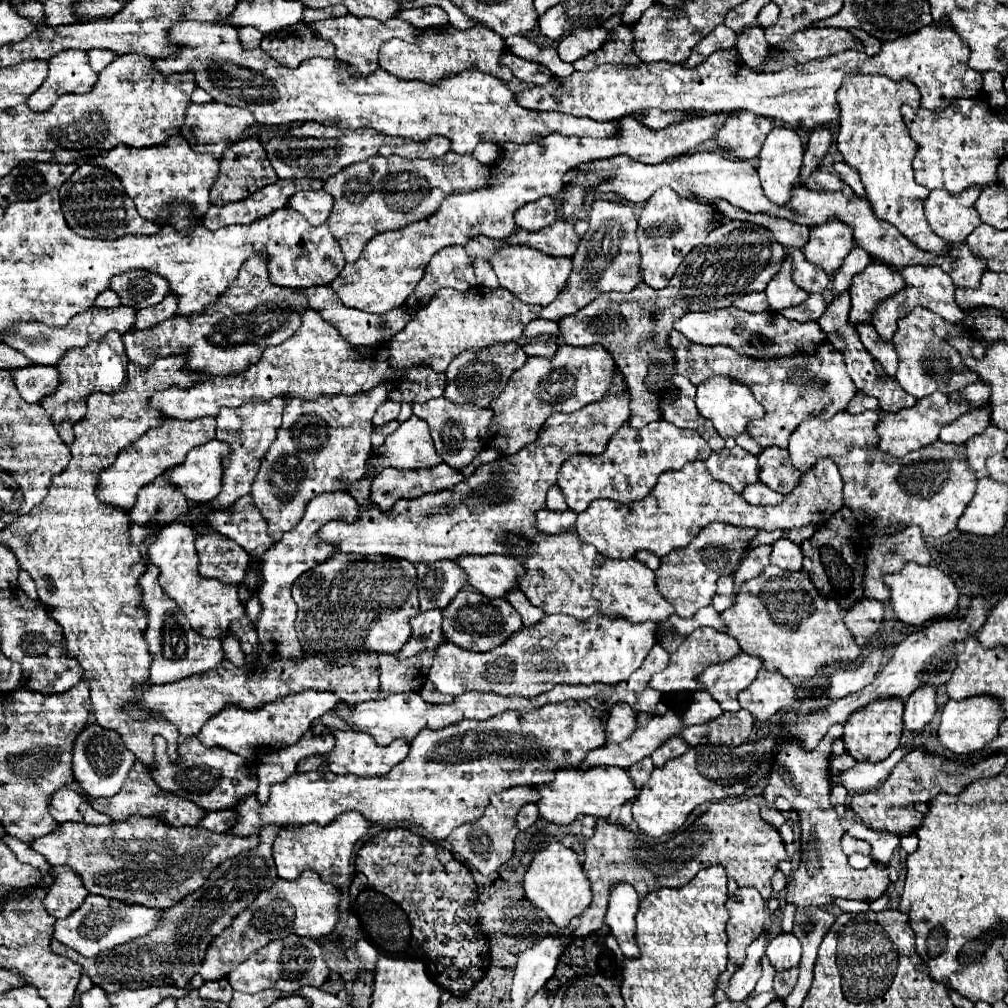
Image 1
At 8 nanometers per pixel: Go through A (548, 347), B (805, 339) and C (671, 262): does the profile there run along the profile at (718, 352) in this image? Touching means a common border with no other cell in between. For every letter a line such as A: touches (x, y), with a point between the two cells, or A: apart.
A: apart
B: touches (728, 346)
C: apart

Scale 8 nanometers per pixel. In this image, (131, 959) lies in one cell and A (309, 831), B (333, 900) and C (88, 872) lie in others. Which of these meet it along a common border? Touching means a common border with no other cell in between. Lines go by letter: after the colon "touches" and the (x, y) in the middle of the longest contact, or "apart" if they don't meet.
A: touches (276, 868)
B: touches (228, 927)
C: touches (213, 870)

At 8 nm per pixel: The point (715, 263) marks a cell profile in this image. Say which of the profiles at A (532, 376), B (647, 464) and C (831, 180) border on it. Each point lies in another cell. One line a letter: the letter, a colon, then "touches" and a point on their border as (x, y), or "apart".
A: touches (599, 345)
B: touches (644, 425)
C: apart

